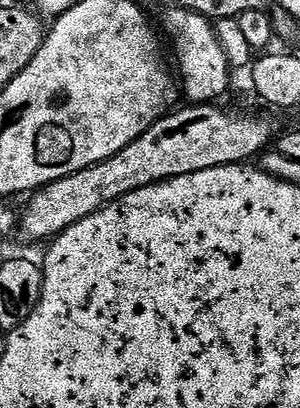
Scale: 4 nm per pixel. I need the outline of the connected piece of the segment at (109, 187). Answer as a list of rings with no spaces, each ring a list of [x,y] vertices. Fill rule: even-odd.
[[[191,103],[186,107],[188,109],[176,108],[174,111],[168,112],[166,117],[155,121],[153,127],[149,127],[149,131],[145,131],[145,135],[141,135],[133,143],[129,143],[129,147],[117,151],[117,155],[113,155],[93,167],[85,167],[73,175],[44,185],[28,200],[32,201],[24,207],[23,218],[20,221],[18,218],[17,229],[19,225],[20,235],[27,241],[44,240],[43,242],[46,242],[48,239],[54,239],[64,233],[73,223],[93,215],[106,205],[112,205],[117,199],[121,199],[133,191],[155,185],[159,181],[168,181],[181,175],[212,169],[218,165],[241,165],[250,162],[252,159],[258,158],[270,146],[267,145],[270,141],[272,144],[276,140],[277,129],[271,126],[271,121],[267,117],[254,117],[251,113],[226,113],[225,110],[218,109],[220,106],[215,103],[205,105]]]

